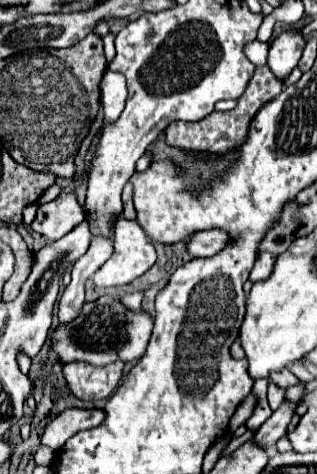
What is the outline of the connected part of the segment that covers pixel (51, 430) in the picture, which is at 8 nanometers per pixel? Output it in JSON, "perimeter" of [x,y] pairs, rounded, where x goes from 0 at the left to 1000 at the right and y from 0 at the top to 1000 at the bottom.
{"perimeter":[[[205,863],[192,876],[180,876],[148,901],[129,922],[129,939],[186,951],[192,939],[237,914],[262,905],[287,905],[325,888],[325,867],[319,863]]]}

